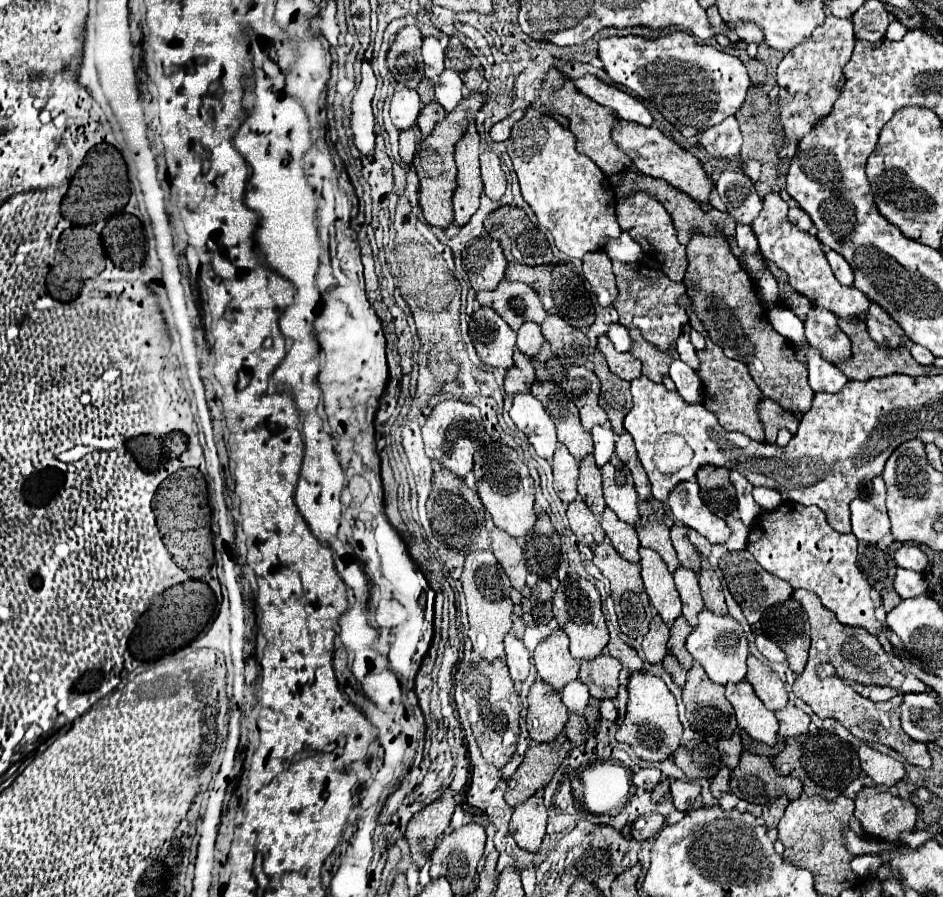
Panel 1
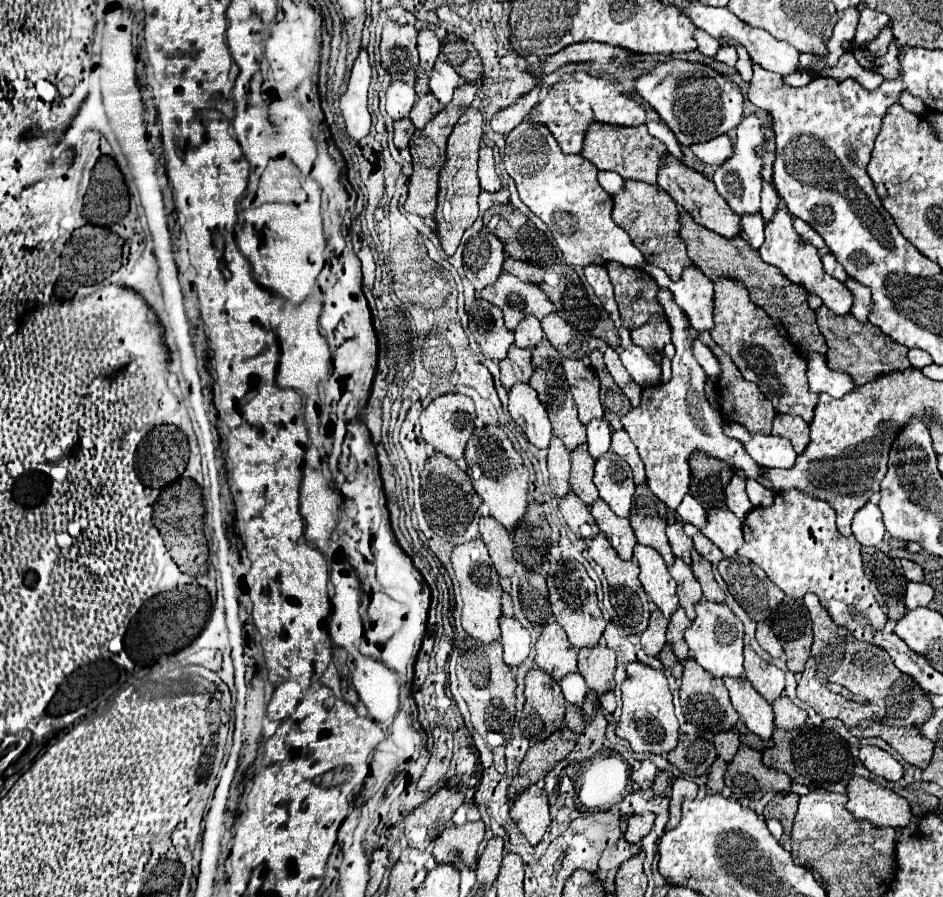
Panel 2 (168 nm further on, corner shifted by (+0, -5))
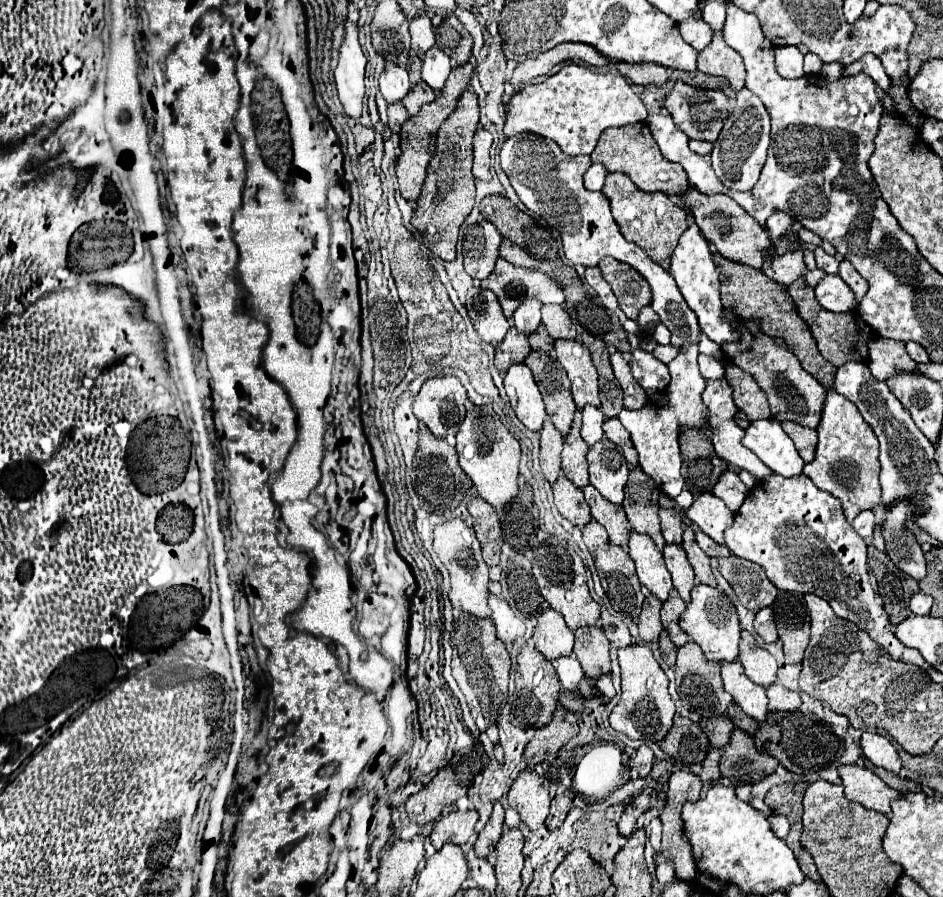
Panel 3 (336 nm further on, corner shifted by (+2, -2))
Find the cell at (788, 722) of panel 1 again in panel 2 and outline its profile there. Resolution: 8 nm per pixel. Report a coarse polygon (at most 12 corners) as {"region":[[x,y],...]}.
{"region":[[786,695],[772,703],[776,727],[800,729],[808,715]]}

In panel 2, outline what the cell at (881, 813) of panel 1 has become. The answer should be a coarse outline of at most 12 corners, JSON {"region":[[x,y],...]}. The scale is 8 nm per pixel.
{"region":[[864,777],[848,783],[846,809],[876,827],[904,829],[904,797]]}

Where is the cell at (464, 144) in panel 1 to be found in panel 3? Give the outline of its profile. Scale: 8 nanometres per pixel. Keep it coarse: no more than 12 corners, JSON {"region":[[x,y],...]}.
{"region":[[478,96],[442,122],[410,224],[450,262],[474,208]]}

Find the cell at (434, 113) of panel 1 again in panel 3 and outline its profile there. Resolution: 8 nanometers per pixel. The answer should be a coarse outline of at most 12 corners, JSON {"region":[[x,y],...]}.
{"region":[[424,80],[410,88],[406,100],[408,114],[414,114],[436,98]]}

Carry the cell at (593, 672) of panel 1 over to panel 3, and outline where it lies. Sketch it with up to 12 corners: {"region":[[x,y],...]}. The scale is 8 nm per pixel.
{"region":[[598,626],[574,632],[574,654],[590,678],[610,672],[610,642]]}

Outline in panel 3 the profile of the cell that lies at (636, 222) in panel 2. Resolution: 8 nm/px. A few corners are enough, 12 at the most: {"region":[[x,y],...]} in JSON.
{"region":[[608,172],[602,188],[628,242],[670,268],[688,228],[662,192]]}

